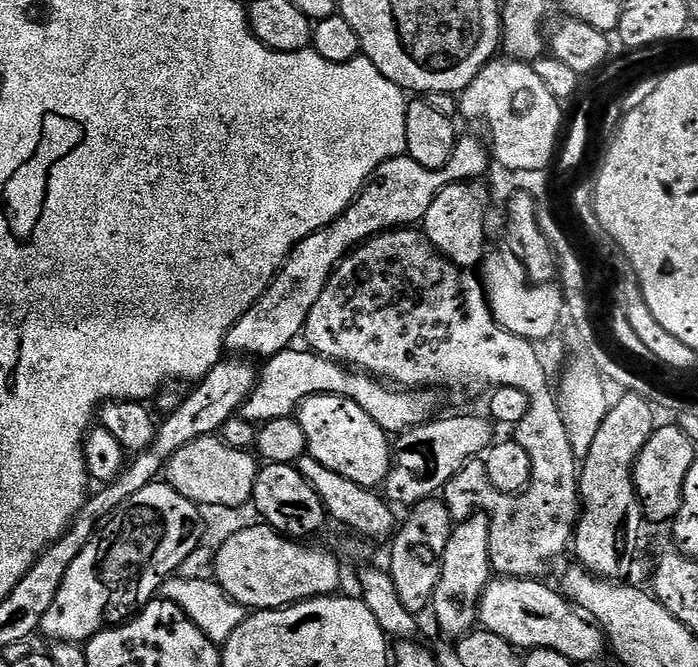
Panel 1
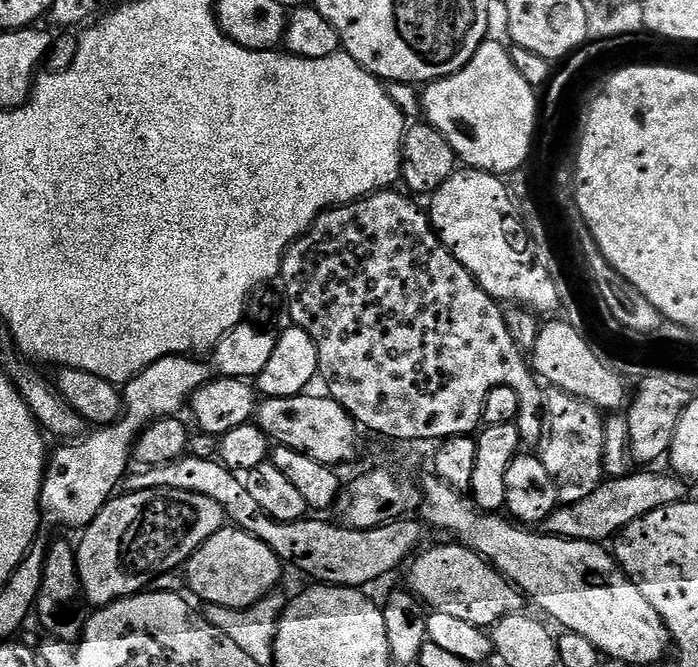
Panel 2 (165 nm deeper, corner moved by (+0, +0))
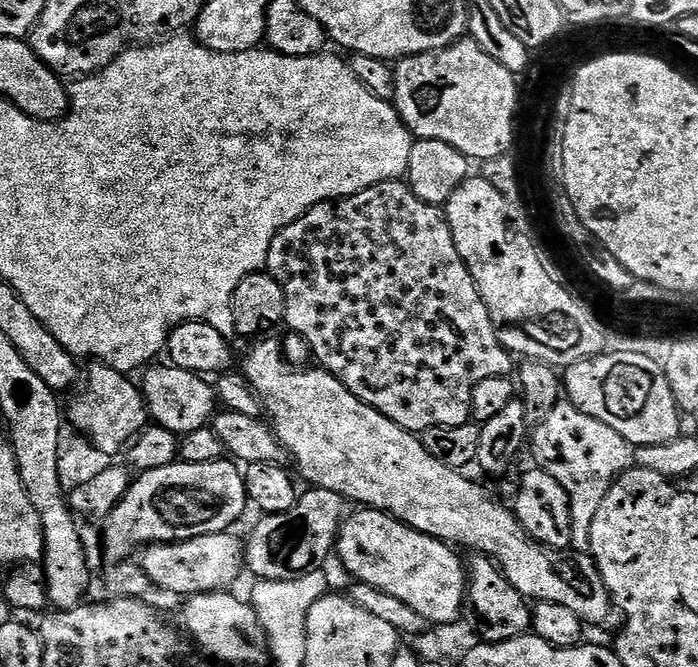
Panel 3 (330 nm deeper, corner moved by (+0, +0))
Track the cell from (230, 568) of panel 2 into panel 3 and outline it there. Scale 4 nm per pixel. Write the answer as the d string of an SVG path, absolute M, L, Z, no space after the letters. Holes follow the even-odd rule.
M231 531L211 532L193 540L177 540L174 544L154 544L143 549L144 557L138 560L153 585L164 592L173 592L179 598L197 596L203 592L222 592L231 589L232 583L246 568L246 548Z

